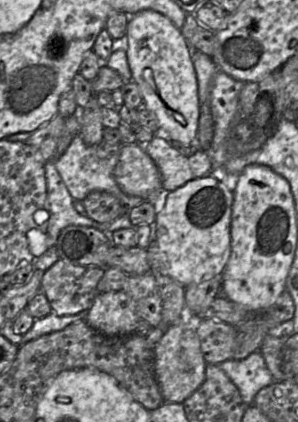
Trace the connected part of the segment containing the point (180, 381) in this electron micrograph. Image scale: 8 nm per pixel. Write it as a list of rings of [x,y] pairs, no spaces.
[[[186,312],[185,320],[170,326],[153,349],[155,374],[166,402],[183,403],[205,381],[207,362],[200,349],[196,319],[201,318]]]

